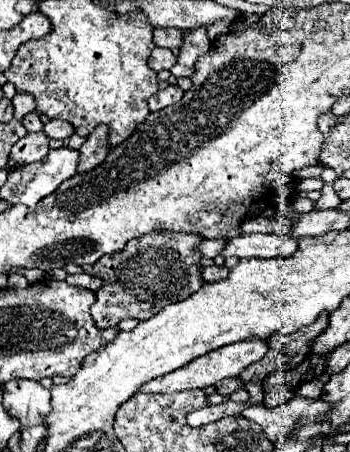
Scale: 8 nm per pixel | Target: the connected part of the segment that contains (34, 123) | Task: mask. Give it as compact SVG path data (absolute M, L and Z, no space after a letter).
M30 112L30 114L26 114L24 118L22 118L22 124L26 126L26 130L28 132L38 132L38 130L42 130L42 120L40 120L40 114L38 112Z

